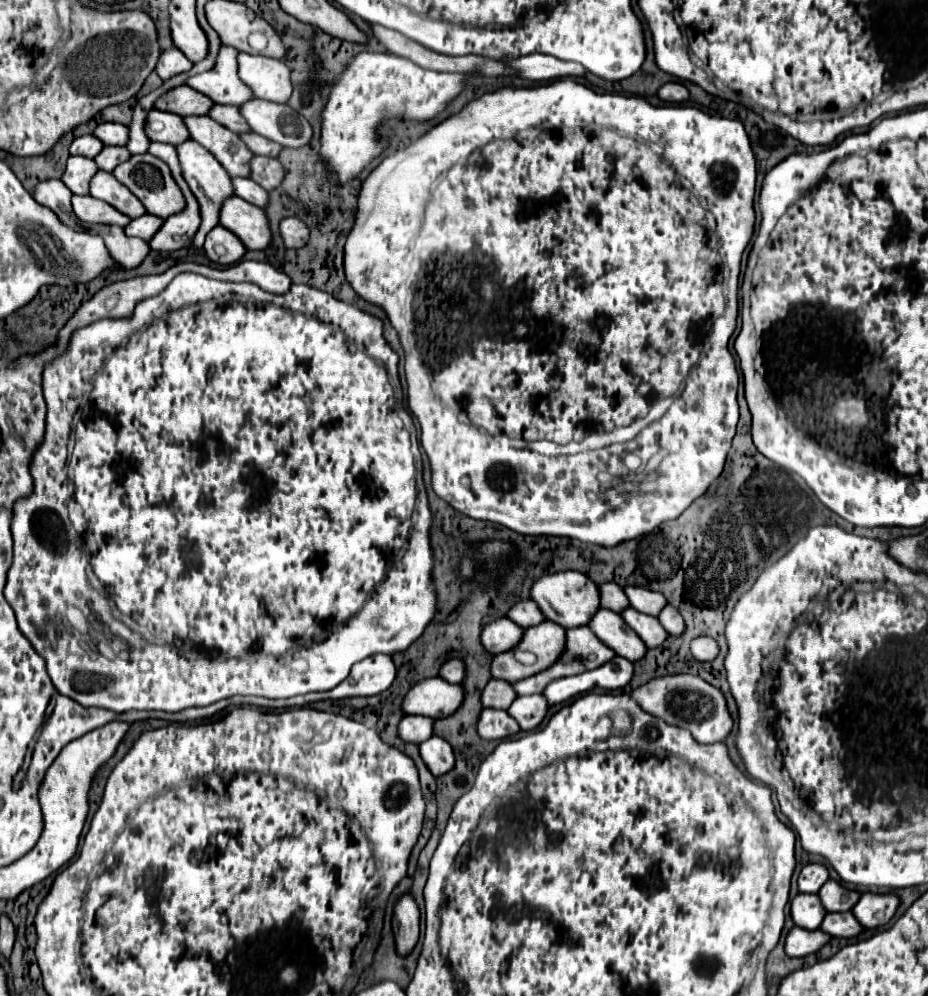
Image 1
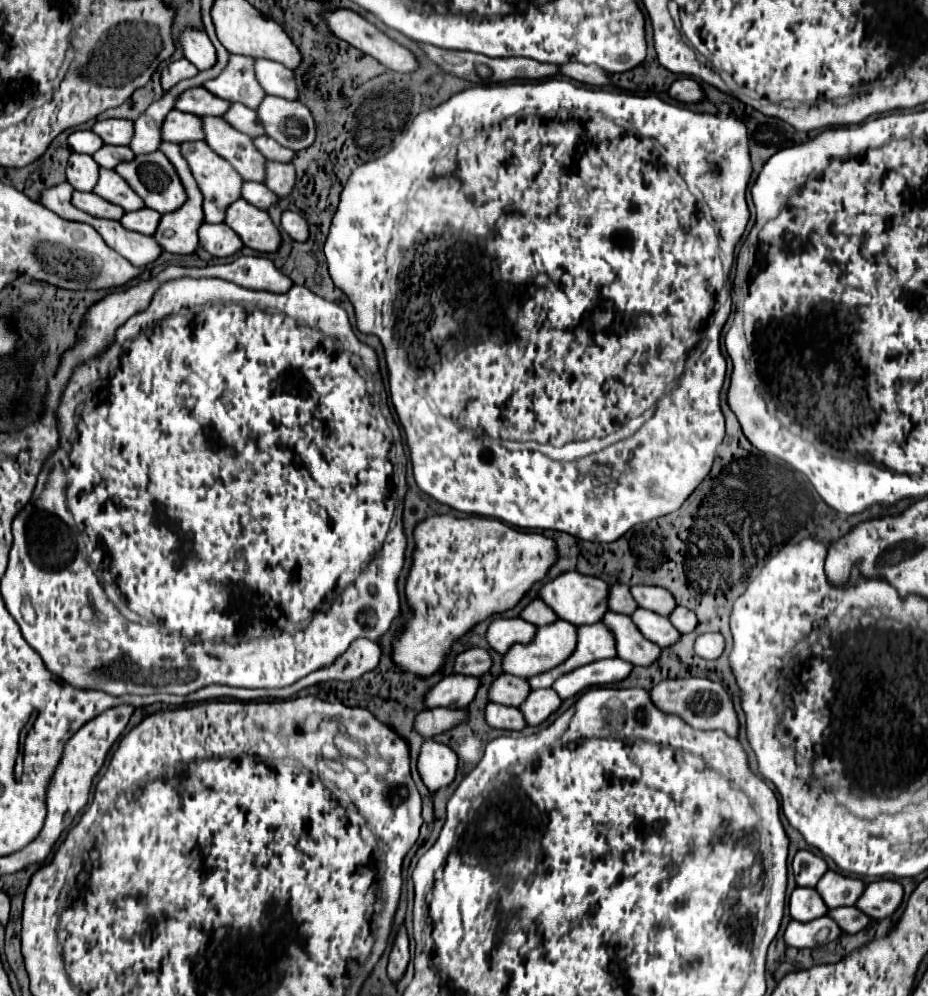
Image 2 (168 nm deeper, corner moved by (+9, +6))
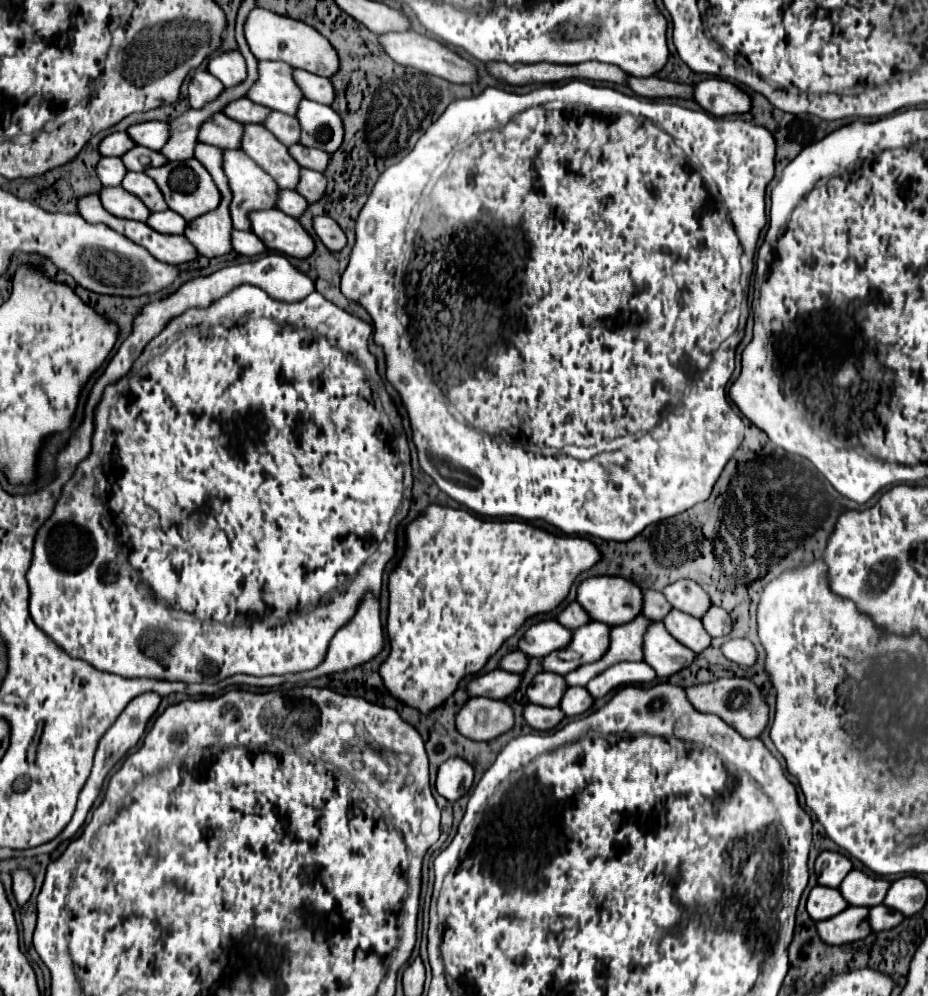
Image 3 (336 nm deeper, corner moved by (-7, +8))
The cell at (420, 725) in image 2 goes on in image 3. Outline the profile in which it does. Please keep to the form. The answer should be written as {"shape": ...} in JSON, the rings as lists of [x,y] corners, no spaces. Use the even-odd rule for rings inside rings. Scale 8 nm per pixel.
{"shape":[[[470,698],[456,714],[456,728],[470,740],[494,740],[514,726],[514,710],[506,700]]]}

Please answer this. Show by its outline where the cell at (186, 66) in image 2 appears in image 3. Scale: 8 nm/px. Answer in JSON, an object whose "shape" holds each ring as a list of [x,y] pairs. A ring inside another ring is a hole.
{"shape":[[[198,70],[188,86],[188,92],[190,92],[190,104],[192,108],[204,108],[208,104],[208,100],[216,100],[222,92],[224,92],[224,86],[220,84],[220,80],[216,80],[210,72],[206,70]]]}

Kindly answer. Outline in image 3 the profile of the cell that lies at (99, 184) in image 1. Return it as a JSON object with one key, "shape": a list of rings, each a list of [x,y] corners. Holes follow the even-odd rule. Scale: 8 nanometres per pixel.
{"shape":[[[128,172],[124,182],[122,182],[122,188],[136,194],[148,208],[150,212],[162,212],[168,208],[160,188],[156,186],[154,180],[150,180],[150,176],[144,176],[144,172],[136,174],[136,172]]]}

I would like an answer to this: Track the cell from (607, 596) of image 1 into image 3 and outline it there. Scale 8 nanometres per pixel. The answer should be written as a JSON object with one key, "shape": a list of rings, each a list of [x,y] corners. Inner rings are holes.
{"shape":[[[646,590],[644,592],[644,608],[642,614],[650,620],[664,620],[664,616],[672,610],[672,604],[662,596],[662,592]]]}

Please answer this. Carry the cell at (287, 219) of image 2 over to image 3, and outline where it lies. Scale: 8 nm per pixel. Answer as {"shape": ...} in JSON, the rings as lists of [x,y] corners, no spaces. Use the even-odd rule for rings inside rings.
{"shape":[[[316,216],[314,218],[314,230],[330,252],[340,252],[348,242],[342,228],[330,216]]]}

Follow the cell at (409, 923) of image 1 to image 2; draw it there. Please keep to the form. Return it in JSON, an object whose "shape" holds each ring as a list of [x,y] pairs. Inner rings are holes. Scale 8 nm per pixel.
{"shape":[[[400,926],[392,950],[390,950],[390,962],[388,962],[388,976],[390,980],[400,980],[406,966],[408,966],[410,954],[408,954],[408,934],[406,934],[406,926]]]}

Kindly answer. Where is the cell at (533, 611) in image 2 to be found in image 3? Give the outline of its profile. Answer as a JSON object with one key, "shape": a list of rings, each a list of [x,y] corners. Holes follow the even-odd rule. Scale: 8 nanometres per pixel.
{"shape":[[[572,602],[558,614],[558,622],[564,624],[566,628],[574,630],[574,628],[580,628],[580,626],[588,624],[590,616],[588,616],[588,612],[584,608],[580,608],[578,602]]]}

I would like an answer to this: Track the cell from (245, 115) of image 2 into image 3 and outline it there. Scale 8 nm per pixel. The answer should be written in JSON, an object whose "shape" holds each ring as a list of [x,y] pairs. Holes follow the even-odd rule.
{"shape":[[[272,112],[268,116],[268,120],[264,122],[264,126],[284,144],[284,146],[292,146],[300,142],[300,122],[296,116],[288,116],[282,112]]]}

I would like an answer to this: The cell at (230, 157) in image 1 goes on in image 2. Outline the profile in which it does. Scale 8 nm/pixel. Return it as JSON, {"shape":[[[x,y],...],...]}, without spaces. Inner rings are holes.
{"shape":[[[202,116],[202,130],[204,130],[204,142],[224,160],[228,160],[234,170],[244,178],[252,182],[264,180],[264,162],[266,158],[252,146],[252,138],[246,134],[240,134],[224,118],[218,116]]]}

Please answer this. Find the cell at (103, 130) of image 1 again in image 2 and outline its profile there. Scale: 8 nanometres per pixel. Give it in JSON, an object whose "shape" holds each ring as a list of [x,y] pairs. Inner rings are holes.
{"shape":[[[98,120],[92,126],[92,132],[96,132],[104,140],[104,144],[128,146],[132,138],[132,122],[130,120]]]}

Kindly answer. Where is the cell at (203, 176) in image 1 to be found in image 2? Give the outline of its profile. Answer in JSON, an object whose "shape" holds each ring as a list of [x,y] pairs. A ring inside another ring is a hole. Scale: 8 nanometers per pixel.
{"shape":[[[202,140],[182,142],[180,150],[182,150],[182,156],[186,158],[190,172],[192,172],[192,176],[194,176],[194,180],[204,196],[204,220],[206,222],[222,222],[224,210],[232,204],[232,200],[240,198],[240,186],[244,180],[224,158],[220,158],[216,152],[212,152],[212,148]]]}

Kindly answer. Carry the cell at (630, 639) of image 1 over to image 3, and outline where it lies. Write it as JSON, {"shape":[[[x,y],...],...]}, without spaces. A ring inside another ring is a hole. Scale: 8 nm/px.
{"shape":[[[652,622],[648,626],[648,632],[644,636],[644,660],[646,660],[646,664],[650,664],[656,670],[658,678],[670,678],[672,674],[690,666],[694,662],[694,658],[696,658],[696,654],[690,648],[686,648],[684,644],[680,644],[674,636],[670,636],[662,622]]]}

